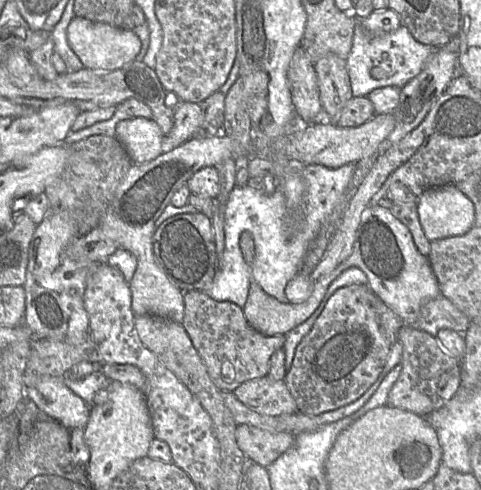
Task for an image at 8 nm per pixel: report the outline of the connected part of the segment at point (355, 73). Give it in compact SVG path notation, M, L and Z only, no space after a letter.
M358 18L353 38L353 46L346 61L352 98L368 96L377 89L395 86L402 89L423 69L433 53L433 47L418 42L408 29L400 25L391 32L373 32L362 25L363 18Z

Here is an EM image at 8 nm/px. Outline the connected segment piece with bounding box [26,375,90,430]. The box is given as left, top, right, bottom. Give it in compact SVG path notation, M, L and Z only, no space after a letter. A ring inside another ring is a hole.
M64 375L41 377L38 383L26 387L26 395L48 419L70 430L85 428L89 421L90 408L66 386Z

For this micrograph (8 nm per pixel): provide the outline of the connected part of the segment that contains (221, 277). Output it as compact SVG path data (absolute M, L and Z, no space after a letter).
M311 164L302 166L301 168L301 175L303 177L305 190L301 196L301 201L299 205L291 210L287 206L286 197L283 191L283 188L281 186L281 180L280 180L280 187L272 194L272 195L264 195L260 192L258 192L256 189L251 187L239 187L235 186L232 192L230 193L230 196L226 203L225 208L225 226L224 226L224 232L225 232L225 250L223 254L223 259L220 268L216 271L213 282L206 288L204 288L201 292L209 296L210 298L216 300L216 301L227 301L232 302L239 307L243 307L247 301L247 298L250 294L252 287L259 287L261 290L263 290L266 294L269 296L272 296L276 298L278 301L282 303L289 303L286 295L285 295L285 288L290 282L290 280L299 272L301 263L309 249L309 255L308 255L308 262L310 264L309 269L305 272L307 274L310 274L310 272L313 270L313 268L321 261L322 257L324 256L327 247L329 245L329 242L335 232L335 227L339 222L339 219L342 214L343 206L344 206L344 193L348 187L348 184L351 180L351 177L353 175L355 168L355 164L346 164L337 168L328 168L323 165L319 164Z

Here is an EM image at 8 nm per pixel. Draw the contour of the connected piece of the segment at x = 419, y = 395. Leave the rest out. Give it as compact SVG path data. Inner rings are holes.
M403 325L397 339L403 347L401 372L389 392L387 404L420 416L440 409L460 388L460 362L442 348L436 337L411 325Z

